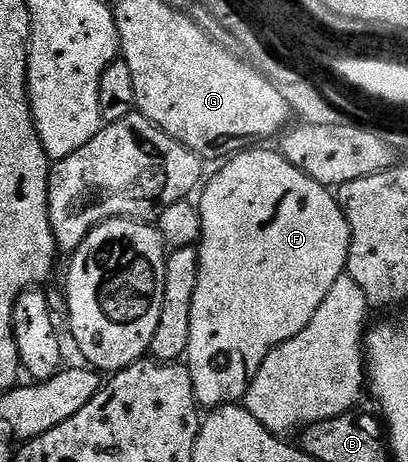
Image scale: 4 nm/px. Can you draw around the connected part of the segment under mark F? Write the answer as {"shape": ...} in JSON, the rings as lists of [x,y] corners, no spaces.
{"shape":[[[270,147],[260,148],[264,149],[246,149],[234,158],[230,157],[223,170],[205,182],[206,190],[205,185],[201,190],[202,201],[197,202],[198,214],[202,217],[202,236],[196,246],[200,263],[200,283],[196,283],[196,291],[192,295],[192,335],[188,335],[188,351],[184,361],[192,375],[194,398],[206,411],[241,402],[246,396],[251,379],[256,371],[260,371],[260,363],[268,359],[268,355],[277,345],[288,343],[288,339],[300,335],[300,331],[304,331],[304,327],[312,323],[312,315],[320,311],[320,303],[324,303],[328,291],[332,291],[336,284],[336,279],[346,273],[350,228],[348,219],[338,206],[337,196],[327,186],[316,183],[316,179],[312,179],[304,171],[292,167],[292,163],[288,163],[288,159],[281,152],[274,150],[273,153]]]}

